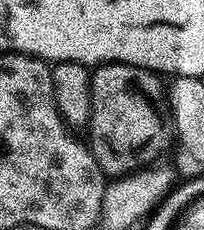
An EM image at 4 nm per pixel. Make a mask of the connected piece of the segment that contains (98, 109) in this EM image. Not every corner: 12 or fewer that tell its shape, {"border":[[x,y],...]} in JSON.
{"border":[[151,69],[91,70],[86,132],[112,179],[163,147],[170,105]]}

